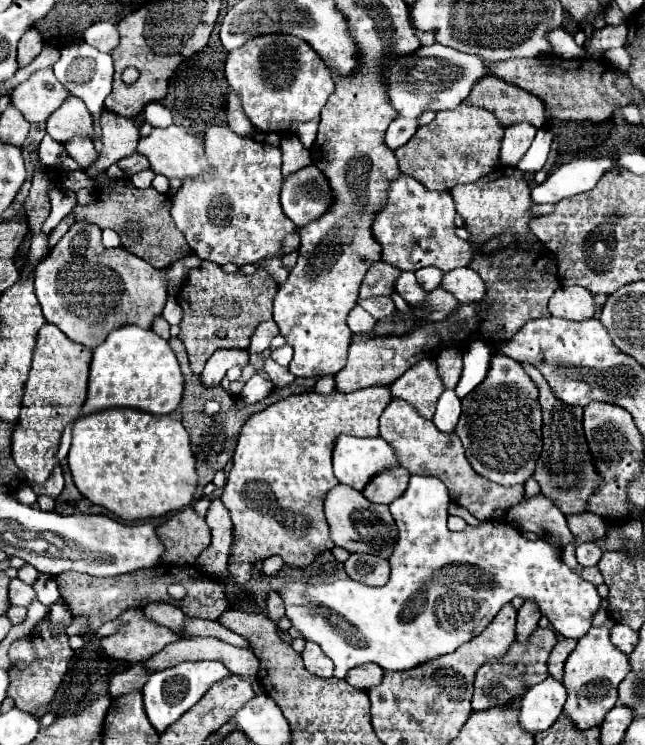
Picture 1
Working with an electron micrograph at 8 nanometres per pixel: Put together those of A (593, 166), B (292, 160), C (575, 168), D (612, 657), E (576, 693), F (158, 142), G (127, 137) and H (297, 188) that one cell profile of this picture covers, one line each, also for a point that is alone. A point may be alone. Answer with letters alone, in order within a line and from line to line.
A C
B
D E
F
G
H

